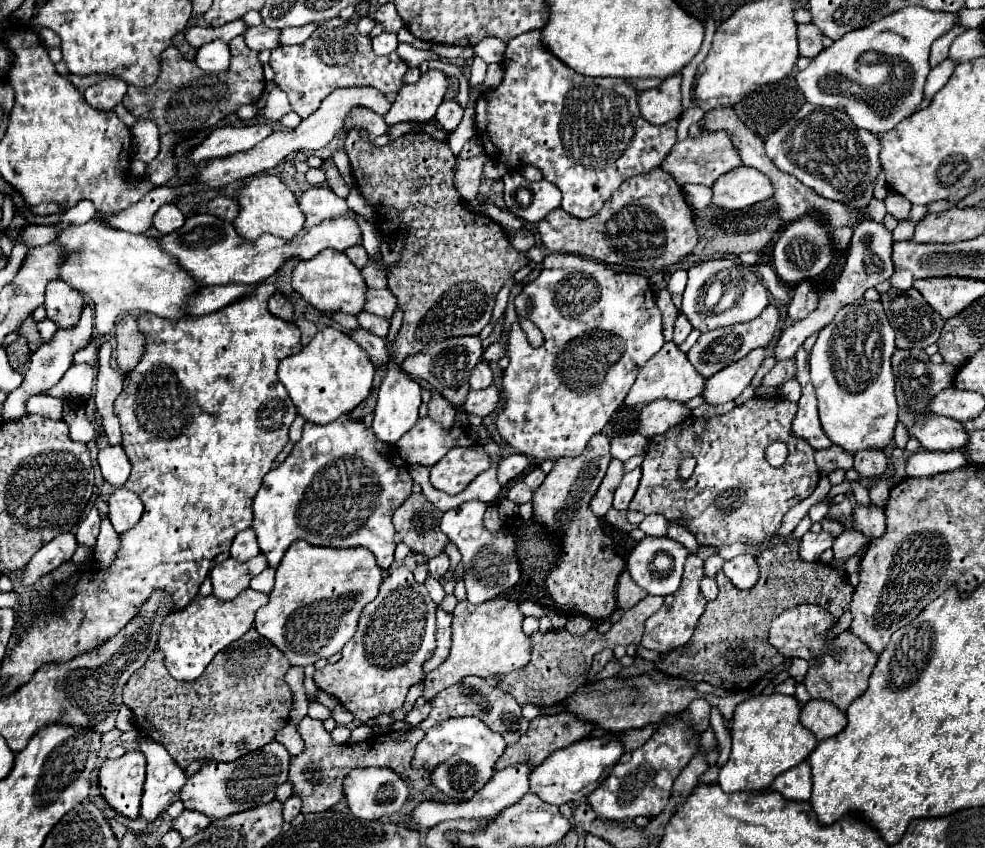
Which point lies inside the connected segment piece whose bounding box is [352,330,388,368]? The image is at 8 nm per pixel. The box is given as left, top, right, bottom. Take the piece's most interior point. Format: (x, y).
(376, 347)

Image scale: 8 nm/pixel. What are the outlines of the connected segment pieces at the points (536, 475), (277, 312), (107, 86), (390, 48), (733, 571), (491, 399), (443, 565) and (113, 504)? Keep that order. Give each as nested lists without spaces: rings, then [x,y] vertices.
[[[534,468],[534,470],[530,470],[530,472],[526,474],[524,482],[526,482],[532,490],[538,490],[538,488],[540,488],[540,484],[544,482],[544,478],[546,478],[546,474],[544,474],[540,468]]]
[[[276,294],[276,296],[272,296],[272,298],[268,300],[268,310],[270,310],[274,316],[282,318],[282,320],[292,320],[292,314],[294,314],[292,302],[290,302],[288,298],[280,296],[280,294]]]
[[[102,80],[98,84],[92,84],[86,92],[84,98],[86,102],[102,112],[112,112],[124,98],[128,84],[122,80]]]
[[[382,32],[380,36],[372,38],[372,46],[374,46],[374,52],[378,52],[378,56],[384,56],[384,54],[390,54],[396,50],[398,38],[396,38],[396,34]]]
[[[742,554],[724,562],[722,570],[730,578],[730,582],[734,582],[734,586],[742,590],[752,588],[758,580],[758,564],[756,558],[750,554]]]
[[[490,386],[486,390],[470,390],[464,410],[470,414],[476,414],[480,418],[490,416],[500,406],[500,390],[496,386]]]
[[[442,552],[442,554],[438,554],[438,556],[434,556],[434,558],[428,560],[428,568],[430,568],[430,576],[432,578],[442,580],[444,574],[448,572],[448,568],[450,568],[450,558]]]
[[[116,488],[108,498],[108,518],[118,534],[130,530],[142,516],[142,500],[128,488]]]

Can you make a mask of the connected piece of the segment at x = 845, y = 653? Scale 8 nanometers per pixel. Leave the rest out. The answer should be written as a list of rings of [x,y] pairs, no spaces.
[[[802,604],[798,608],[790,608],[774,618],[770,626],[770,644],[784,654],[786,658],[804,658],[810,662],[810,670],[806,674],[804,686],[810,692],[812,698],[828,700],[842,712],[848,710],[848,706],[866,692],[868,678],[872,674],[872,668],[876,666],[878,656],[850,630],[842,632],[838,638],[834,638],[830,644],[824,642],[826,632],[834,626],[834,618],[814,604]]]

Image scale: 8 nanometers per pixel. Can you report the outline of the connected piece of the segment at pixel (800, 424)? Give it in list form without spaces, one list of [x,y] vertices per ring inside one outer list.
[[[804,346],[796,352],[796,366],[798,366],[798,376],[796,380],[802,386],[802,398],[798,400],[798,412],[792,420],[792,432],[798,438],[804,438],[812,448],[828,448],[830,440],[824,436],[818,420],[817,399],[814,388],[810,384],[810,374],[806,366],[806,350]]]

